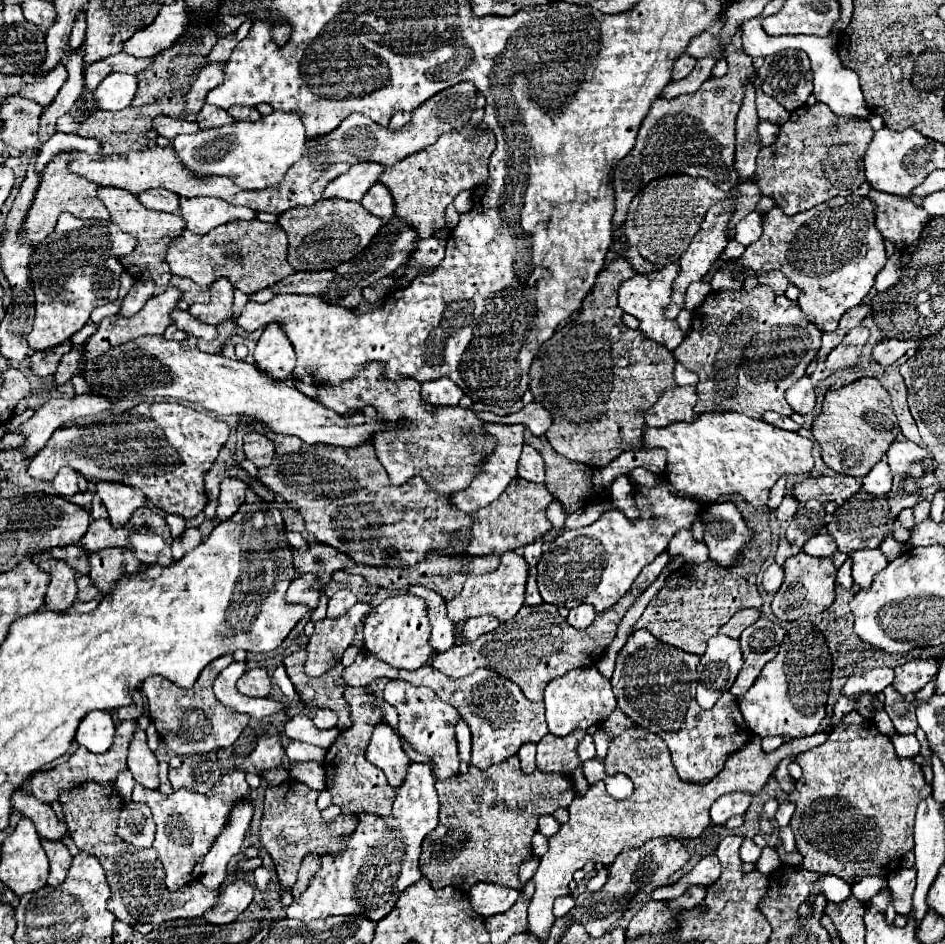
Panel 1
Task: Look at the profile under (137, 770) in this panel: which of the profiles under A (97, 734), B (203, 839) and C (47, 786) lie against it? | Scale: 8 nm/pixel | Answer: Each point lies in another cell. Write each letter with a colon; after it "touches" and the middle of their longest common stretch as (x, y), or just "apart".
A: apart
B: touches (145, 787)
C: touches (128, 747)

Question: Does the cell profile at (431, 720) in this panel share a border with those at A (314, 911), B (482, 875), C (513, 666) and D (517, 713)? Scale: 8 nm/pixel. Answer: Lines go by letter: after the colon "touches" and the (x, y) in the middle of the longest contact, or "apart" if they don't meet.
A: touches (431, 772)
B: touches (447, 778)
C: apart
D: touches (432, 691)

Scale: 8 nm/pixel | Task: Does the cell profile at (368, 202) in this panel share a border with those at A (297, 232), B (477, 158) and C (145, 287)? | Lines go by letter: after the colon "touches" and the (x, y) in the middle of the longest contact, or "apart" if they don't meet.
A: touches (370, 211)
B: touches (389, 194)
C: apart

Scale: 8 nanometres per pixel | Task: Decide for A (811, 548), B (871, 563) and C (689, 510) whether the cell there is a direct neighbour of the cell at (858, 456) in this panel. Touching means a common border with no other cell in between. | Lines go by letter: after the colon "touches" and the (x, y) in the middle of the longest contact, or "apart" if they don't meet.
A: apart
B: apart
C: apart

